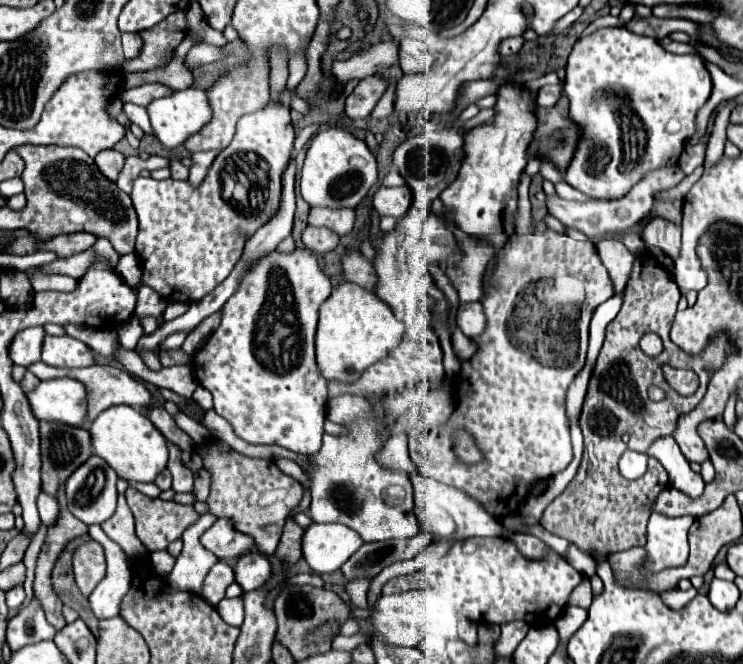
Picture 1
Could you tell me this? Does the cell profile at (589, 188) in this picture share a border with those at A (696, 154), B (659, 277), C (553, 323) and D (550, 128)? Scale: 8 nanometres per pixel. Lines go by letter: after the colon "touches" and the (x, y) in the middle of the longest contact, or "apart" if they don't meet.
A: touches (681, 153)
B: apart
C: apart
D: touches (578, 132)

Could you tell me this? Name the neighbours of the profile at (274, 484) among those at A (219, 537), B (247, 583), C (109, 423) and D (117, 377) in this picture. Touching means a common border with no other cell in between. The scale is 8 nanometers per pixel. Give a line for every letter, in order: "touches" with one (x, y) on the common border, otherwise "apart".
A: touches (239, 530)
B: touches (260, 553)
C: apart
D: apart

